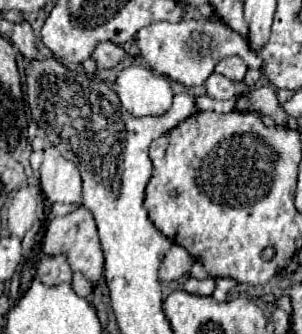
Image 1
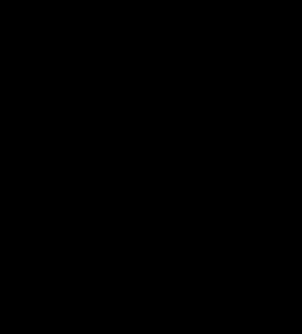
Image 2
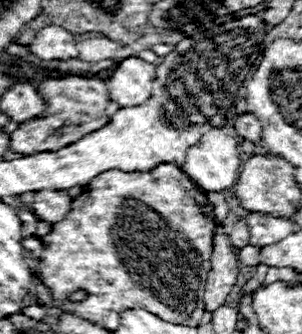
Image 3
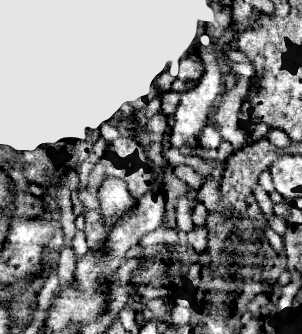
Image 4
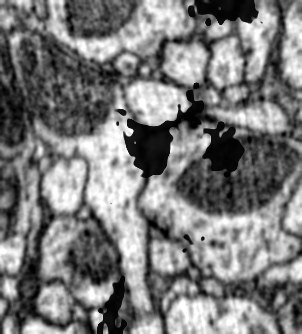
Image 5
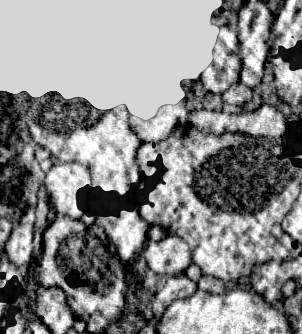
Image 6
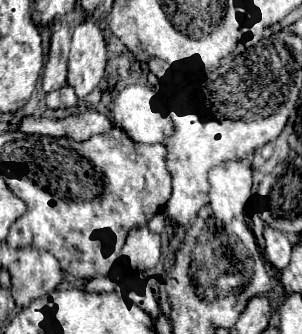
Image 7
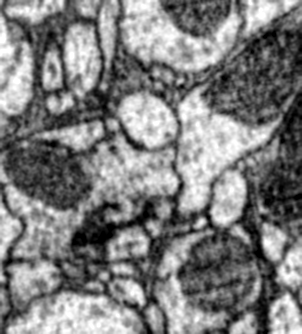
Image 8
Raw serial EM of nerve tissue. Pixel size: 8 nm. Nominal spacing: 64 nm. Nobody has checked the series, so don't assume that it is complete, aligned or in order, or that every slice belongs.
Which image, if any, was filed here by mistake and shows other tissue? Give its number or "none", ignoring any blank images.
4

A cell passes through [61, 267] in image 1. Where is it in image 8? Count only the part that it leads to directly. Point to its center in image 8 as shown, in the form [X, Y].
[243, 331]

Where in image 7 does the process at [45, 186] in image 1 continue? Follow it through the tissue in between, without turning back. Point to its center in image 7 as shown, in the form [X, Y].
[231, 187]

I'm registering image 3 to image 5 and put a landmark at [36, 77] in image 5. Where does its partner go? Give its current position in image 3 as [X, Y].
[227, 39]

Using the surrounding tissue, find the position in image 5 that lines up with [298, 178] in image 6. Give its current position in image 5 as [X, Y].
[296, 175]

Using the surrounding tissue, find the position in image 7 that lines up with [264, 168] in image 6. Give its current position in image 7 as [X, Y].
[34, 157]

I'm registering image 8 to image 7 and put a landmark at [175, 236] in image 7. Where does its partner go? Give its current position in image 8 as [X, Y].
[170, 245]

